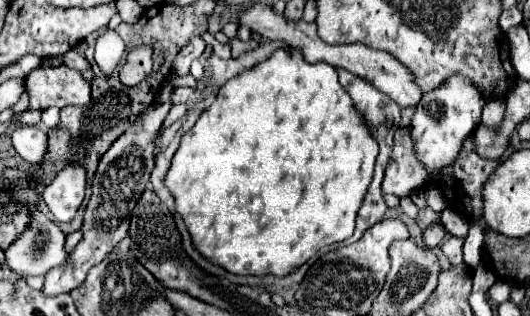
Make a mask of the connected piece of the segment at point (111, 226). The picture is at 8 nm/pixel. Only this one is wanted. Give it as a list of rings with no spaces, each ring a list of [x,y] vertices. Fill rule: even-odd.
[[[166,101],[166,103],[158,105],[156,109],[146,111],[102,155],[98,171],[96,171],[94,181],[92,181],[92,197],[90,197],[90,203],[88,203],[86,213],[84,213],[84,225],[82,225],[84,237],[76,245],[76,249],[70,253],[70,259],[64,267],[50,269],[50,273],[46,273],[46,281],[44,281],[44,287],[42,287],[42,293],[46,293],[46,297],[56,297],[60,293],[70,293],[72,289],[82,285],[88,271],[94,265],[98,265],[116,247],[116,243],[120,239],[126,237],[128,223],[130,223],[130,213],[132,213],[138,197],[142,195],[144,185],[148,183],[150,171],[154,167],[154,153],[156,153],[154,137],[160,129],[162,121],[166,119],[170,107],[172,107],[172,101]]]

